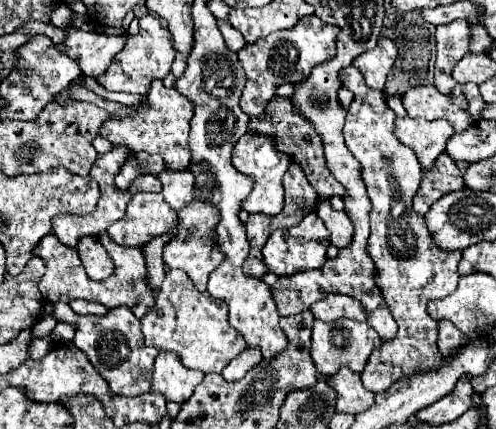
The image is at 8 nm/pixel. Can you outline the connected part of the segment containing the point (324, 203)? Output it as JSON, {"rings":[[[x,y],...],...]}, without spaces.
{"rings":[[[319,196],[317,200],[317,208],[315,208],[317,216],[325,222],[327,230],[331,232],[331,244],[337,246],[337,248],[347,248],[351,242],[353,242],[353,222],[351,218],[347,216],[345,210],[333,210],[331,208],[331,202],[329,198],[325,196]]]}

